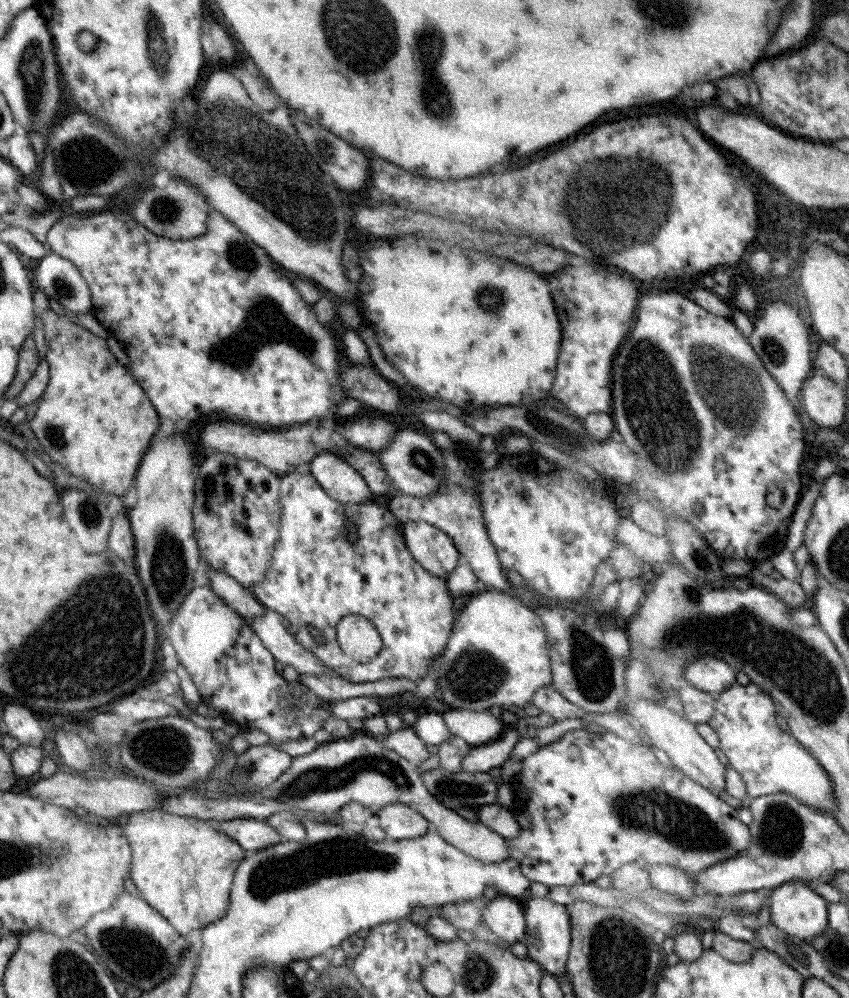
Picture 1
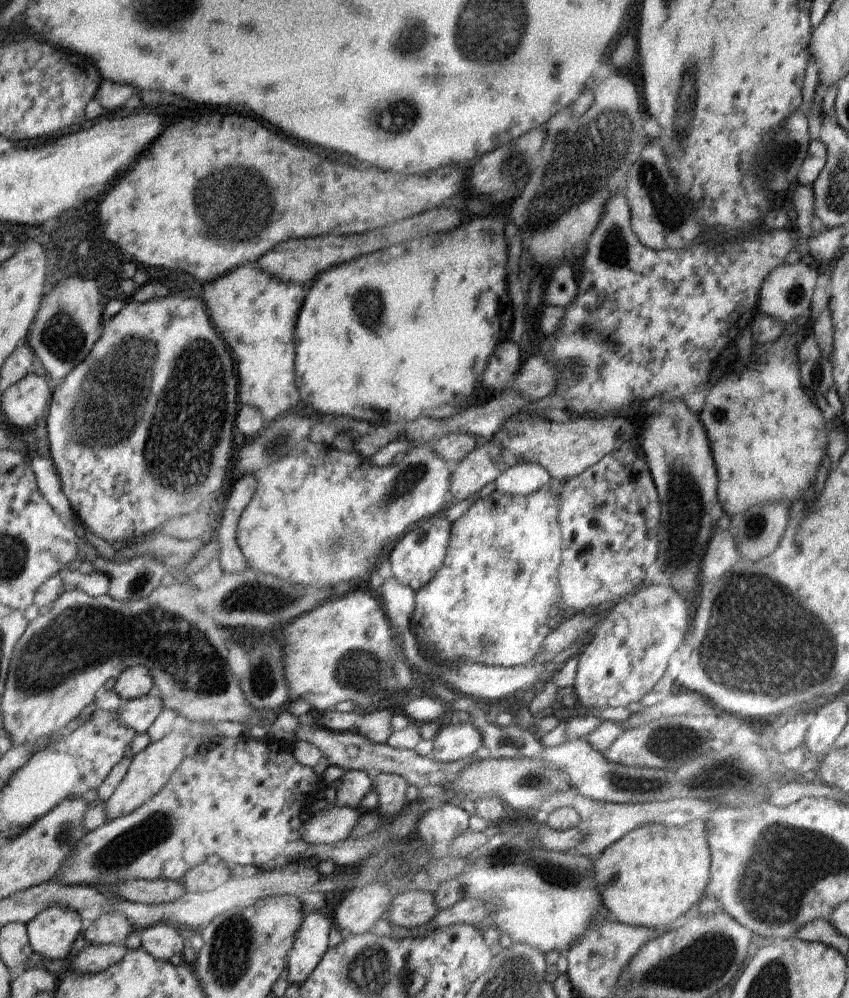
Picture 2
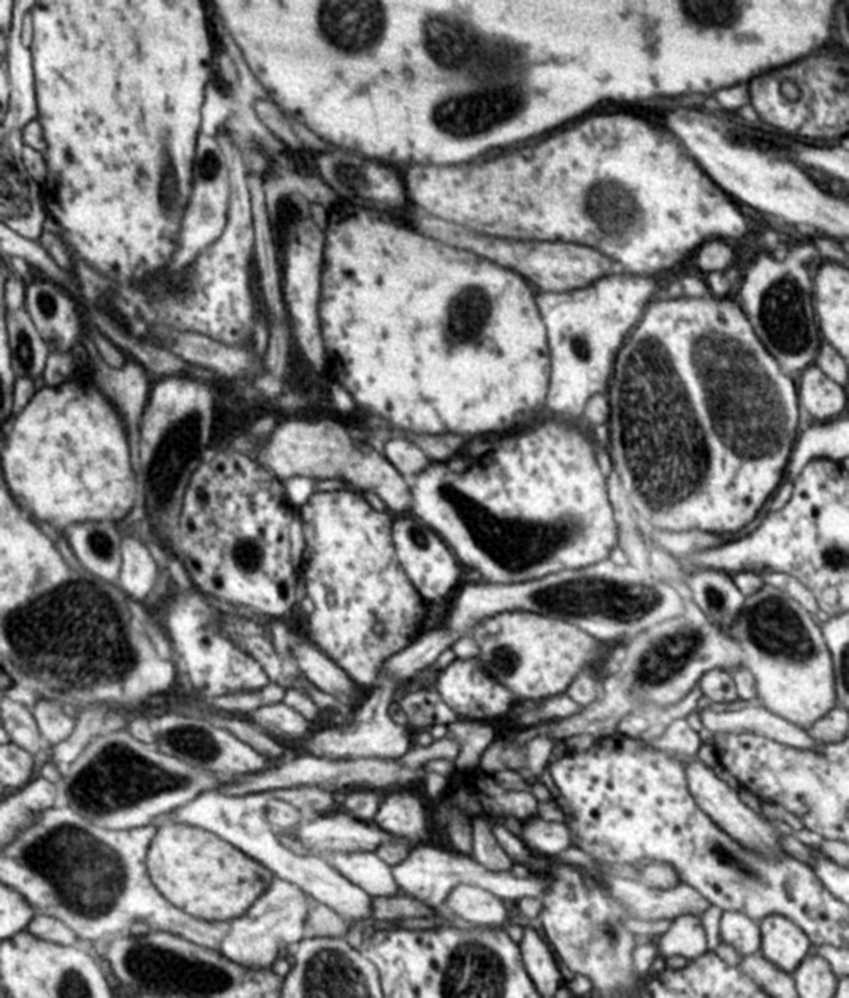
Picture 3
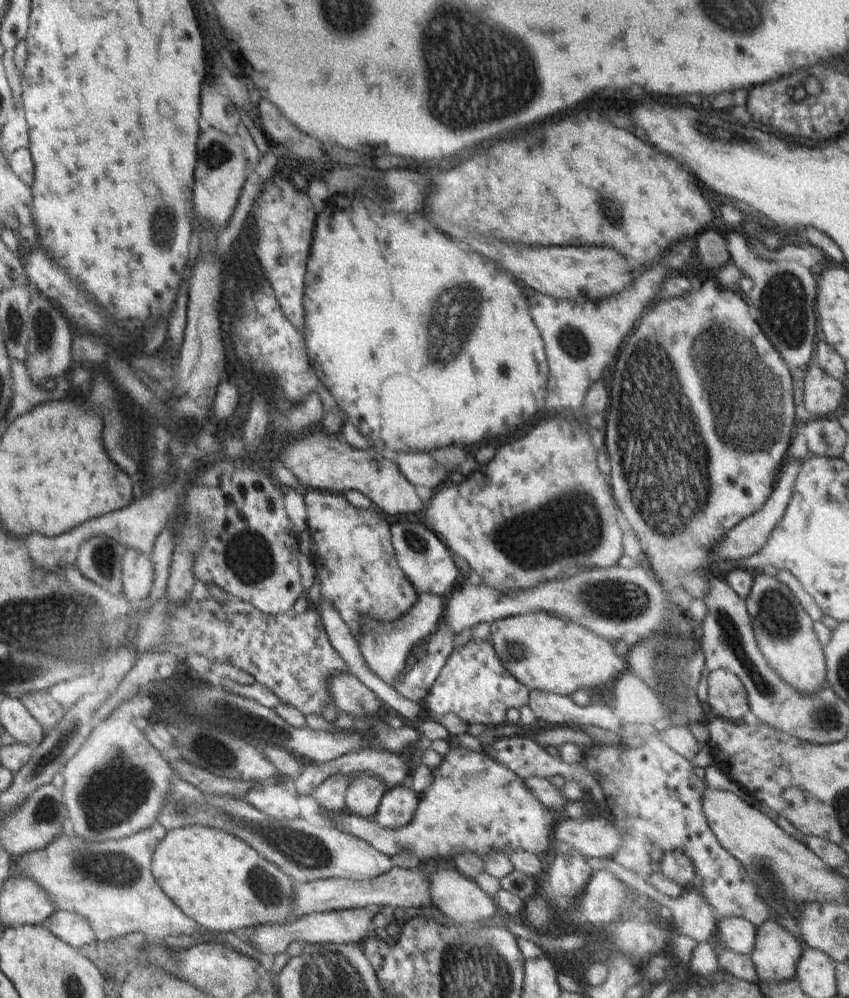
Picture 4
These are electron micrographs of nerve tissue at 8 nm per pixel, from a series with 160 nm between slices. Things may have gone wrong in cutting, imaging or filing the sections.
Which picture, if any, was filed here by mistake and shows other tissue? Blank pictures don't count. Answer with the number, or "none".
none

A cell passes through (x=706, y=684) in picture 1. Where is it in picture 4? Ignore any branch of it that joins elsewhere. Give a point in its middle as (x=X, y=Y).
(x=727, y=696)

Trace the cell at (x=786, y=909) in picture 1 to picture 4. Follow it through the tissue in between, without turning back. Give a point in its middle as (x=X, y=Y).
(x=777, y=952)

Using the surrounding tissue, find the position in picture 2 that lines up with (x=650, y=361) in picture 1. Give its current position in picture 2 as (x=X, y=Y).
(x=198, y=361)

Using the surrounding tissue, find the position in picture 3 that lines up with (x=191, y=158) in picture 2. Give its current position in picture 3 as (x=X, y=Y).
(x=657, y=158)

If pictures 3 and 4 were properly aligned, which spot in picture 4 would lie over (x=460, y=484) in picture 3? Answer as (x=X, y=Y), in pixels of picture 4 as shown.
(x=460, y=484)

